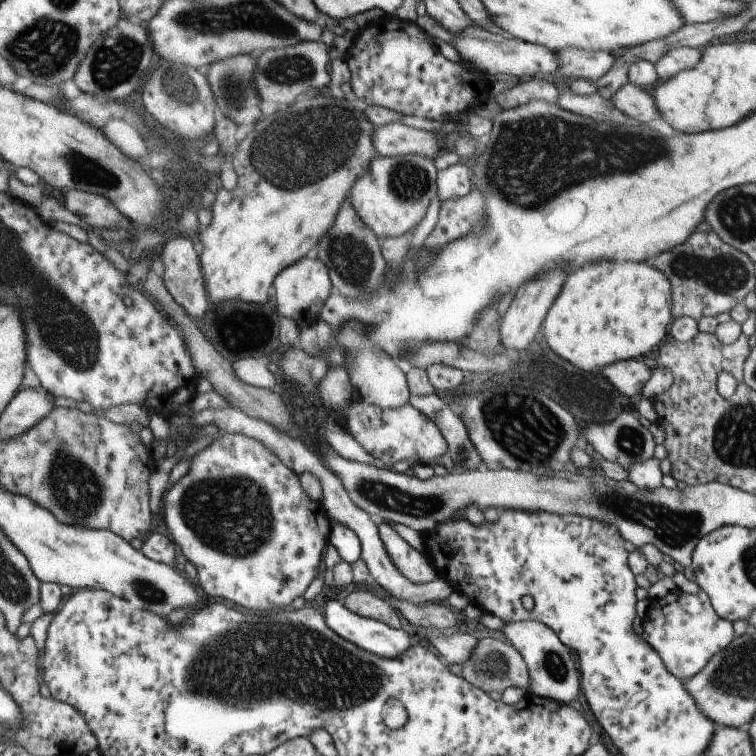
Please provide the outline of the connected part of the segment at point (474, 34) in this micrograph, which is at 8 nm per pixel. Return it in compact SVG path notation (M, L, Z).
M472 25L460 34L453 34L454 48L460 52L461 58L472 62L483 74L510 74L514 78L534 78L554 74L560 68L560 62L553 50L545 46L516 40L512 35L500 30L480 30Z

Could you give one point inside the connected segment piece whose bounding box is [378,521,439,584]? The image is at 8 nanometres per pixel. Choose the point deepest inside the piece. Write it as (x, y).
(414, 565)

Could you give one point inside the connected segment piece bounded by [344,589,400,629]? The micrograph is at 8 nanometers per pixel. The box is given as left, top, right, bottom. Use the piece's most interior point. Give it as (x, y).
(365, 603)

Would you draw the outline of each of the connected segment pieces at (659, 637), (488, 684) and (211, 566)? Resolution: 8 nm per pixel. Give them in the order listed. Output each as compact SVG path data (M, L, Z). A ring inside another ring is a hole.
M676 587L663 598L650 598L643 628L641 637L659 653L666 670L681 681L696 676L716 652L728 648L735 638L732 623L718 616L702 589L698 594L688 594Z
M490 637L479 640L472 656L464 662L462 668L462 677L484 692L503 693L508 688L520 688L526 693L529 692L530 672L525 666L522 655L518 650L514 650L508 641Z
M222 433L208 448L196 453L190 460L192 460L190 472L164 492L162 502L164 502L164 522L169 532L168 536L176 544L177 550L183 552L188 562L196 567L197 581L202 590L210 598L222 598L222 600L228 600L236 606L242 606L242 608L248 608L254 612L266 613L275 612L280 608L291 608L291 602L296 600L298 596L302 596L308 590L308 586L312 584L312 580L323 573L323 555L331 535L331 521L327 517L323 505L314 502L304 492L304 488L300 486L299 475L290 470L284 462L280 462L262 442L249 436L238 433Z

